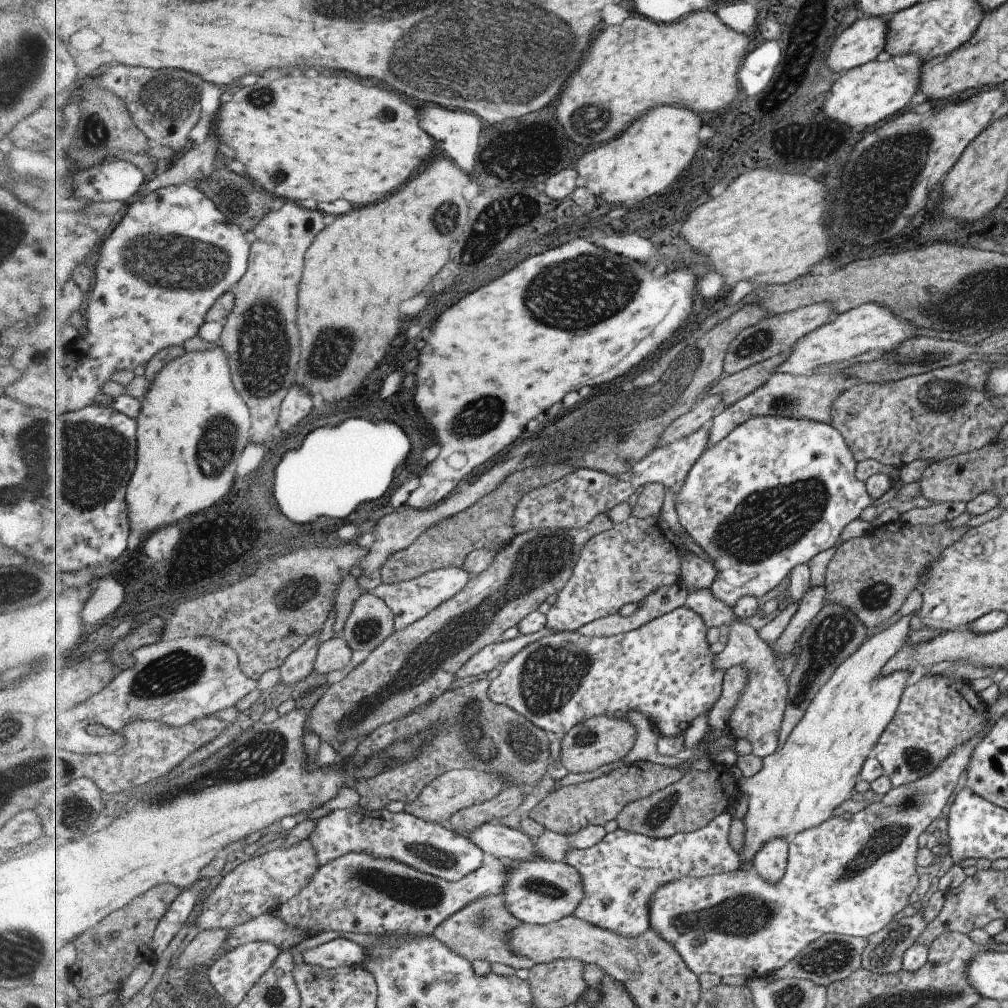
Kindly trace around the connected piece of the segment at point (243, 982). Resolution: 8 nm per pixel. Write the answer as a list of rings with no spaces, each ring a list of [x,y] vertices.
[[[255,942],[242,945],[236,950],[222,956],[210,969],[210,981],[218,994],[228,1002],[238,1005],[246,1000],[248,994],[259,980],[273,967],[277,958],[284,952],[277,944],[269,942]]]

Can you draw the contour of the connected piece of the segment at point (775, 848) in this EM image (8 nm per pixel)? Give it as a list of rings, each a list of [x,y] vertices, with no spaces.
[[[777,839],[769,842],[755,858],[754,869],[770,884],[778,884],[788,872],[791,855],[790,840]]]

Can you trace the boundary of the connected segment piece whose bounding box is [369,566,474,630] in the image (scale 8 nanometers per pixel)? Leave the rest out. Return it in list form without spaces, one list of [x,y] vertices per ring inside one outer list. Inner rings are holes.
[[[447,567],[446,569],[436,569],[430,571],[421,577],[401,583],[382,584],[376,590],[369,590],[378,596],[381,596],[389,607],[394,610],[396,619],[395,627],[397,630],[408,628],[411,624],[422,620],[425,616],[436,610],[447,600],[454,598],[459,592],[462,592],[468,586],[468,583],[474,578],[464,567]]]

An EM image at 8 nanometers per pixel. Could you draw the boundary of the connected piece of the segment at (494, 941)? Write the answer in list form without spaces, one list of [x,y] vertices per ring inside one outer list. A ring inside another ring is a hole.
[[[494,895],[493,897],[483,898],[469,904],[454,916],[451,916],[445,923],[437,928],[435,936],[444,942],[450,948],[453,948],[462,956],[473,960],[488,960],[492,962],[501,962],[509,964],[516,970],[522,968],[534,968],[537,963],[530,957],[523,957],[509,948],[509,932],[524,925],[516,915],[509,911],[509,905],[505,896]]]

